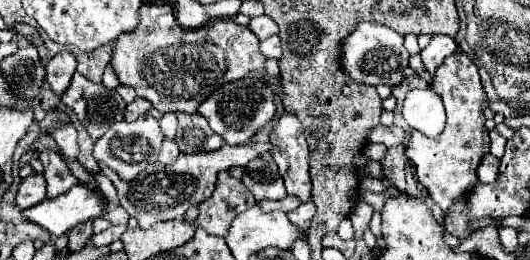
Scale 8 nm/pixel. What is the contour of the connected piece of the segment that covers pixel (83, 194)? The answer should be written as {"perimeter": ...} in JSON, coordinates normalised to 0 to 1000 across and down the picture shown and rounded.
{"perimeter":[[[143,704],[132,735],[45,804],[45,835],[102,904],[117,904],[155,850],[192,835],[200,781],[200,758],[185,727],[177,735],[158,704]]]}

